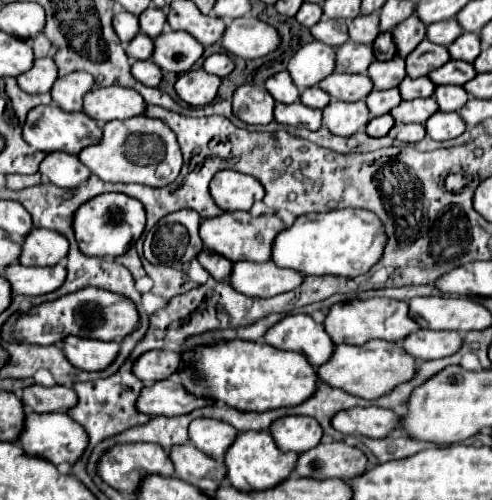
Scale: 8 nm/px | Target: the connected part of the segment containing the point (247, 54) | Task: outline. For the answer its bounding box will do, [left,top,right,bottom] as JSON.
[221,17,279,59]

